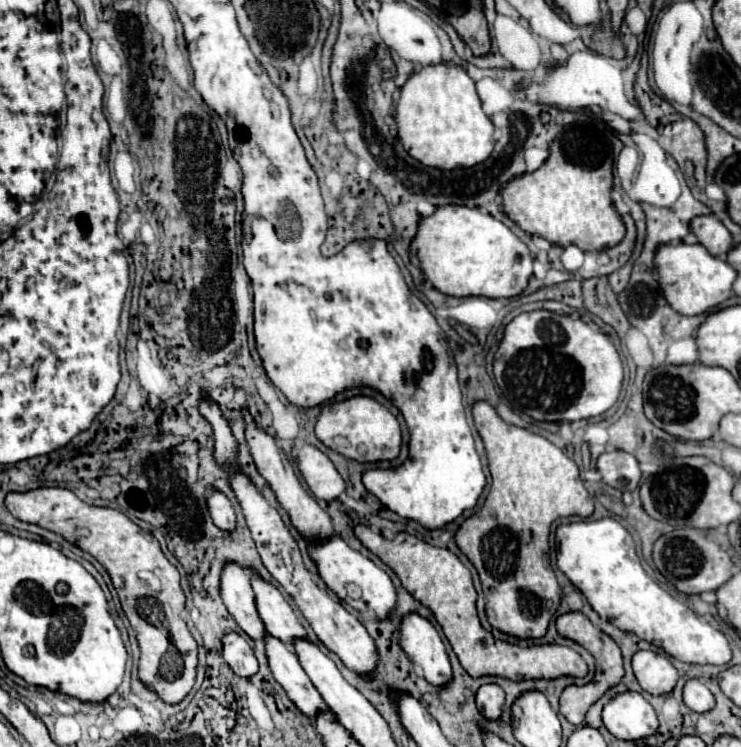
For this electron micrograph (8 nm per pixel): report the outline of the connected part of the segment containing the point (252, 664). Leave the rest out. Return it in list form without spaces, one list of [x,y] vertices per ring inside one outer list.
[[[227,632],[221,638],[221,644],[223,644],[223,658],[235,674],[249,678],[257,672],[257,658],[253,654],[253,648],[241,634]]]

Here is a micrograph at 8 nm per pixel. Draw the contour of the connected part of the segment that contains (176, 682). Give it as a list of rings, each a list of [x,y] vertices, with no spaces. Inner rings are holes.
[[[35,488],[29,492],[9,492],[5,498],[5,506],[15,518],[61,534],[65,540],[77,544],[99,560],[99,564],[111,576],[123,612],[131,628],[135,630],[141,650],[141,682],[153,684],[153,690],[161,696],[161,700],[169,704],[181,702],[195,684],[197,642],[193,640],[189,628],[181,630],[177,626],[169,626],[163,614],[163,608],[185,608],[185,594],[179,586],[179,570],[165,558],[157,538],[133,524],[123,512],[85,504],[67,488]],[[159,626],[169,628],[169,632],[173,634],[173,644],[177,646],[175,656],[167,654],[171,634],[167,630],[161,630]]]

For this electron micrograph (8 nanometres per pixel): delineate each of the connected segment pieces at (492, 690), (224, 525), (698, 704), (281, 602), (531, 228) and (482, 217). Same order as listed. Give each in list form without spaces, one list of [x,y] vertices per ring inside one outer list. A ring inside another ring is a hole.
[[[485,684],[477,692],[477,710],[487,720],[497,720],[505,704],[505,692],[497,684]]]
[[[211,488],[209,496],[207,496],[207,510],[211,514],[213,524],[219,526],[221,530],[233,530],[235,528],[235,512],[229,504],[229,498],[221,490]]]
[[[687,680],[683,688],[683,700],[693,712],[709,712],[715,706],[715,698],[709,688],[699,680]]]
[[[249,568],[249,574],[251,574],[253,592],[255,592],[257,612],[265,622],[267,632],[287,644],[293,644],[295,636],[307,636],[305,628],[299,624],[295,612],[291,610],[283,594],[271,582],[265,582],[255,570]]]
[[[585,120],[567,124],[549,146],[549,158],[535,172],[525,172],[513,178],[503,190],[503,210],[505,214],[527,234],[541,236],[555,246],[575,244],[585,252],[597,252],[603,248],[617,246],[625,236],[625,226],[621,216],[611,204],[611,184],[613,184],[613,146],[601,134],[603,124],[599,120]]]
[[[457,204],[441,206],[433,216],[419,220],[409,254],[411,261],[421,268],[439,292],[455,298],[513,298],[523,292],[533,274],[529,248],[505,224],[477,208]]]

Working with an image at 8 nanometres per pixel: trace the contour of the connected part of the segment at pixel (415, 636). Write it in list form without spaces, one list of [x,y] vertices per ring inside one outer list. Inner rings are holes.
[[[407,614],[401,622],[401,648],[423,670],[423,676],[433,686],[451,682],[451,662],[445,644],[433,624],[417,614]]]

